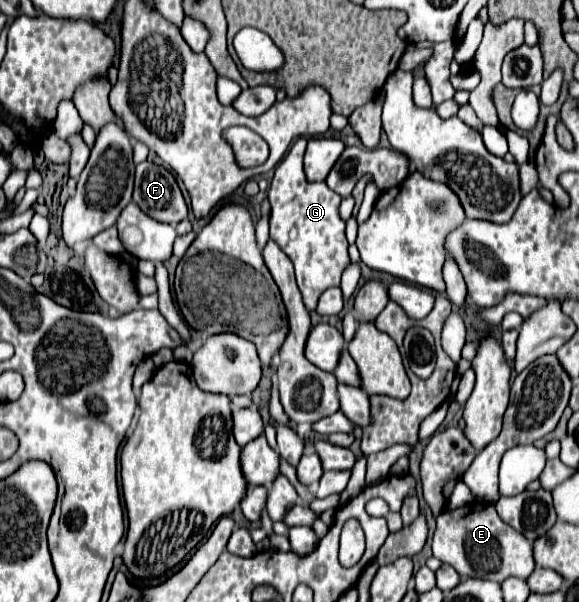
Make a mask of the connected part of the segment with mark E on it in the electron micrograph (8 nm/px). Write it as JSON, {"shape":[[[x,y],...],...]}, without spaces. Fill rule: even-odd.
{"shape":[[[472,501],[458,509],[446,509],[436,519],[432,551],[436,559],[452,565],[462,579],[478,577],[502,583],[508,577],[528,579],[536,569],[532,543],[498,517],[494,503]]]}

